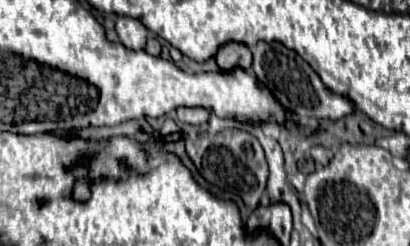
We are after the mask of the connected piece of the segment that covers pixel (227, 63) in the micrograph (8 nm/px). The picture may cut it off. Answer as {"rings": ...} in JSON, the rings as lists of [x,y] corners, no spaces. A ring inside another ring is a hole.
{"rings":[[[228,42],[221,46],[215,60],[221,71],[231,71],[235,65],[249,69],[252,64],[252,53],[246,45]]]}

